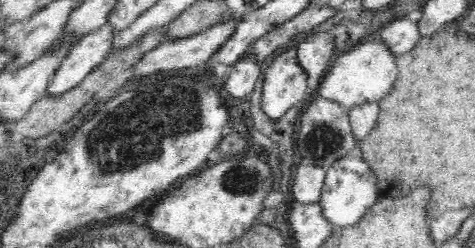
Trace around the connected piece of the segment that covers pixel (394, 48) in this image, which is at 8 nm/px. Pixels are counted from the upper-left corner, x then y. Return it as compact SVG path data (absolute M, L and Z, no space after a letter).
M404 16L404 20L396 20L390 26L386 25L380 34L389 49L396 56L403 55L405 52L411 51L418 43L421 42L423 35L419 29L419 23L412 22Z

